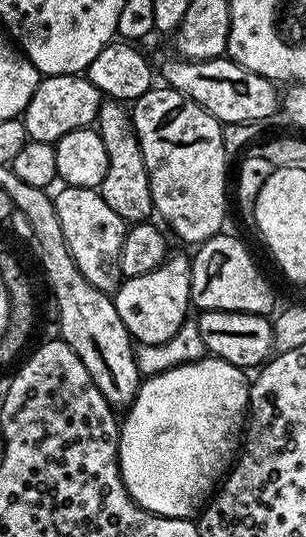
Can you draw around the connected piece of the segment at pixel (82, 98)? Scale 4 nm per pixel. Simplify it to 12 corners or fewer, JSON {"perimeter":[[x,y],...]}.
{"perimeter":[[87,75],[44,76],[22,113],[27,137],[55,143],[91,128]]}

